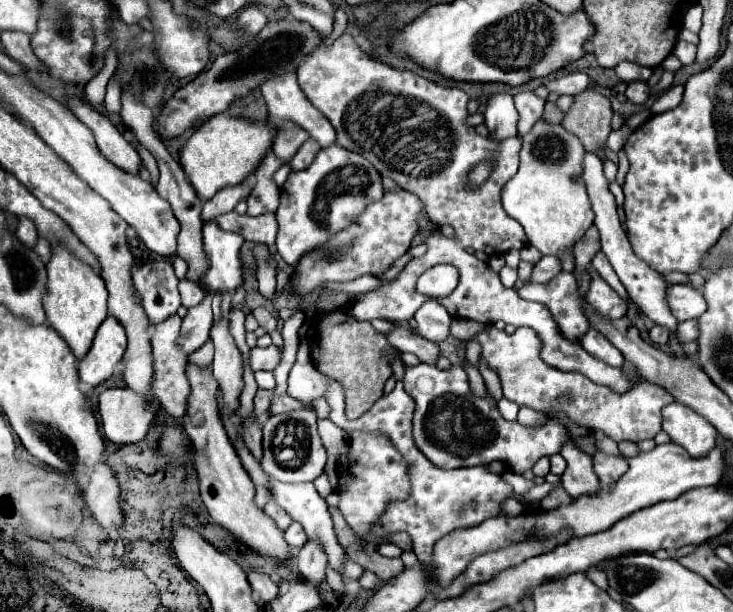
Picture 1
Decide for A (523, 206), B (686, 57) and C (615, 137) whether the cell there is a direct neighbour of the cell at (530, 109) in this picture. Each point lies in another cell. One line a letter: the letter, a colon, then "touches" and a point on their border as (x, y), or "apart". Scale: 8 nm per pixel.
A: touches (532, 126)
B: apart
C: apart

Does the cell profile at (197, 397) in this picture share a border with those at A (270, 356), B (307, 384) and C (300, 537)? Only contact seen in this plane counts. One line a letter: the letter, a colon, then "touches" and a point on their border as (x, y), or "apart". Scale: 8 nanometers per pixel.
A: apart
B: apart
C: touches (288, 542)

